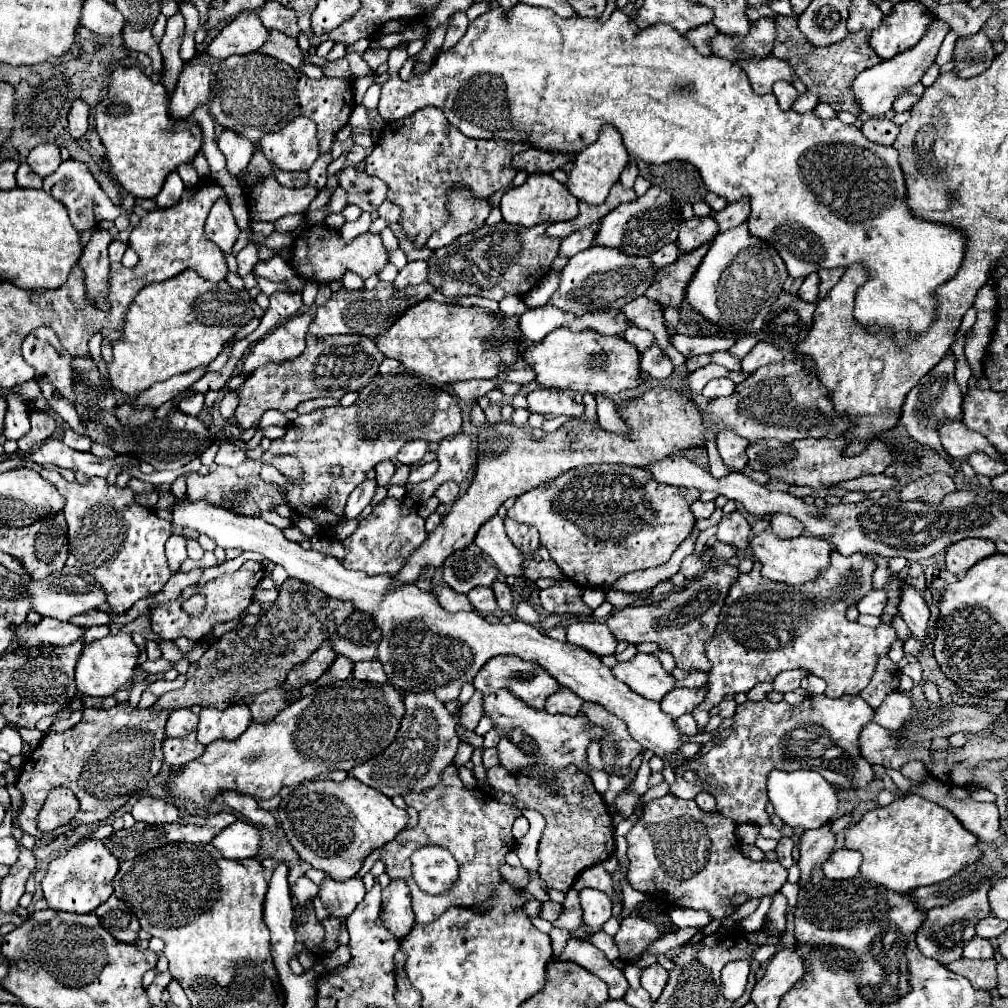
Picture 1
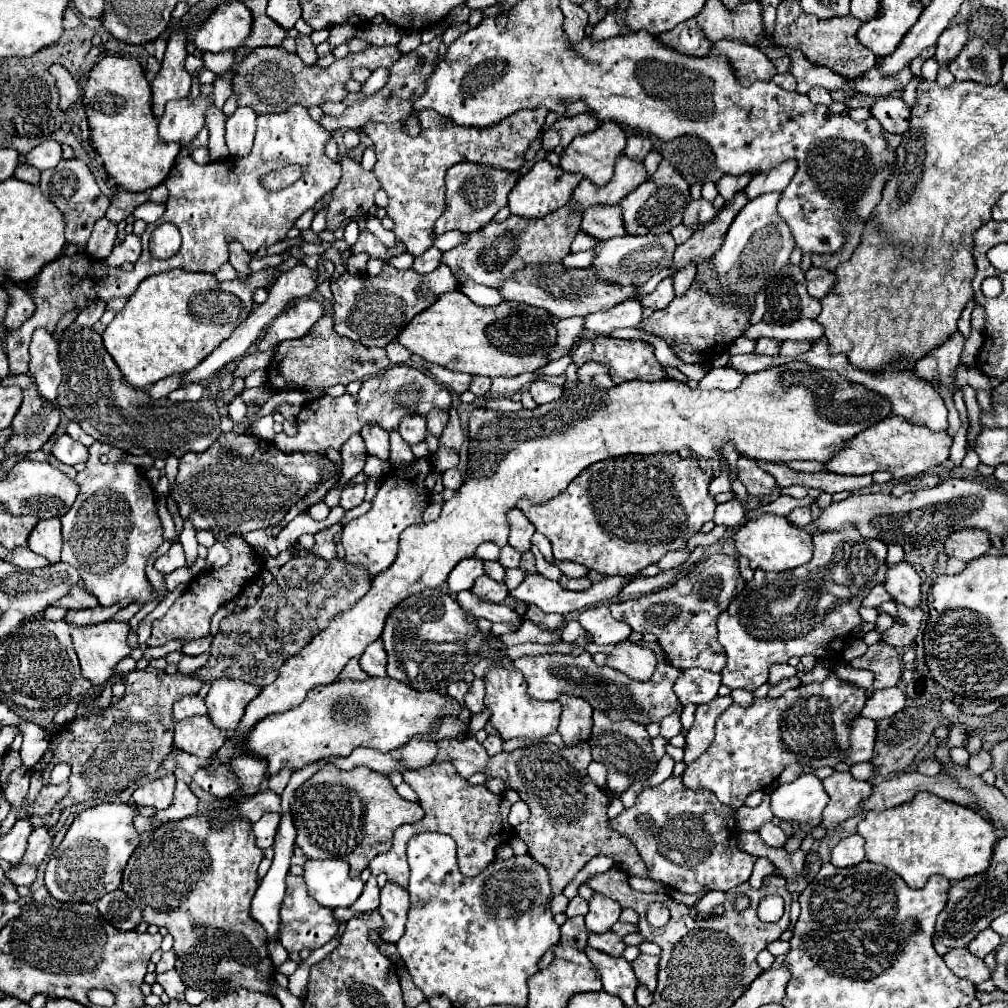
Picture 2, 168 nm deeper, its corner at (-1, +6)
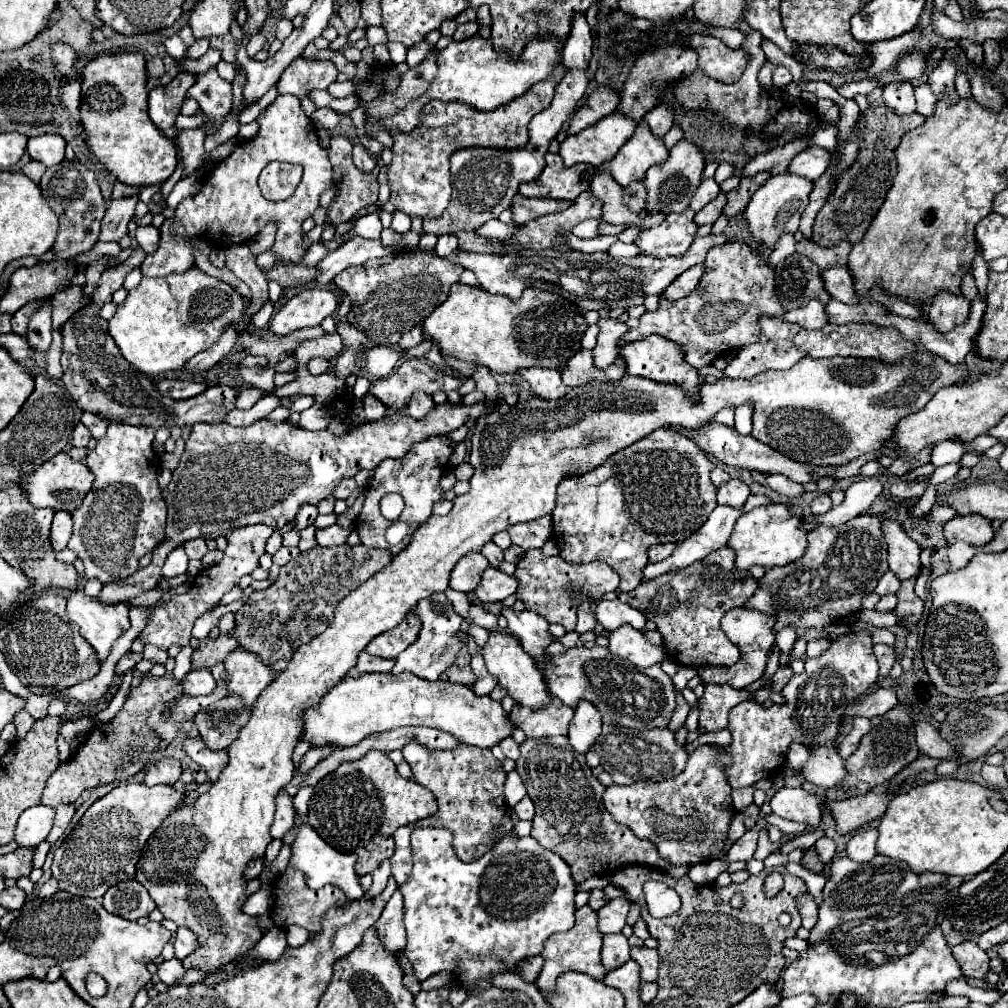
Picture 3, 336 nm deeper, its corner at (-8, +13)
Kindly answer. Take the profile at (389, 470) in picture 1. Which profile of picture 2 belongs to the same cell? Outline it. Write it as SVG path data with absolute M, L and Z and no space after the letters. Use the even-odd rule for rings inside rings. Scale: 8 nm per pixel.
M365 425L365 429L361 429L361 437L365 439L369 455L389 459L389 433L385 433L385 429L379 425Z

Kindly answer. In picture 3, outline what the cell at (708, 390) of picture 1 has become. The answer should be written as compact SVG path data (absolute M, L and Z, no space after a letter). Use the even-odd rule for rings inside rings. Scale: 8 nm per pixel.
M756 342L744 346L722 372L726 378L754 378L764 370L786 370L804 356L792 342Z

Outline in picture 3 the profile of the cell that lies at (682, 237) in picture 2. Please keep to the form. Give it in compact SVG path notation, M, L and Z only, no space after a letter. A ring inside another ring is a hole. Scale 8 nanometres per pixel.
M720 192L716 196L716 200L712 200L708 206L704 206L704 210L700 210L696 216L694 216L694 222L696 226L702 226L702 224L714 224L720 216L720 210L724 208L724 192Z

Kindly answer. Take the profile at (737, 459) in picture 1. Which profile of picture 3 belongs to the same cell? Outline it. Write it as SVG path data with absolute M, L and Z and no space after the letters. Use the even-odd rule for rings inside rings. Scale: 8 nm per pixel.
M754 470L750 474L764 488L770 488L770 490L784 494L784 496L800 496L804 492L802 484L796 484L794 480L786 478L784 474L762 474L762 472L754 472Z

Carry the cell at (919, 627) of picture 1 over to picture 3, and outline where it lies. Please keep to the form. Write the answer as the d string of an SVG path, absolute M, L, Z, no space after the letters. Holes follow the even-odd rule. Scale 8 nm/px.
M884 520L884 536L888 542L888 564L898 580L910 580L920 572L920 546L906 536L902 526Z

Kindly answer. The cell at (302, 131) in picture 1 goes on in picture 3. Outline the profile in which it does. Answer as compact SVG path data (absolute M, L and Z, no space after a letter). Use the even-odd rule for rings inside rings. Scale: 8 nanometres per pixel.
M278 96L268 108L260 112L256 120L260 124L256 138L240 142L228 158L220 160L212 172L206 174L200 192L182 200L176 208L176 214L164 220L160 226L160 246L154 254L146 256L140 268L142 276L168 276L172 272L190 270L194 266L194 248L190 240L205 237L219 248L226 248L250 242L270 222L278 224L272 252L288 262L298 262L304 256L304 250L300 248L302 222L316 212L320 196L334 186L328 150L320 144L316 128L304 114L300 98L296 96ZM272 160L302 164L304 168L304 176L296 192L282 202L266 200L258 188L258 174Z

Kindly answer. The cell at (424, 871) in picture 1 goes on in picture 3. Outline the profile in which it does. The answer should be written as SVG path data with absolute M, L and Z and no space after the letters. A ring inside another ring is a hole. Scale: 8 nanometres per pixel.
M414 828L414 832L412 832L412 854L414 854L412 876L400 890L404 894L404 924L406 924L406 934L408 934L408 944L406 944L404 952L406 952L406 958L412 962L414 976L420 982L430 978L432 974L444 970L444 972L452 974L468 994L480 994L480 992L494 986L492 984L494 976L504 974L504 972L516 972L518 964L524 958L540 954L544 950L544 942L552 934L566 932L574 926L574 910L576 910L574 908L574 888L576 888L576 884L572 884L568 864L558 854L554 854L550 850L544 850L532 836L526 836L526 838L500 838L496 842L496 846L488 854L484 854L484 858L478 858L476 862L460 862L454 848L452 848L452 832L450 830L444 830L444 828Z

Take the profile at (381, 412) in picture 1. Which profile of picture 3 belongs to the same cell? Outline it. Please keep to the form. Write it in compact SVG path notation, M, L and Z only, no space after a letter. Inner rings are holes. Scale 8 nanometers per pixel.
M408 358L388 378L374 380L368 392L374 394L384 406L390 406L390 410L400 412L408 406L412 394L418 390L426 394L434 394L438 390L450 392L458 390L460 384L460 378L434 370L426 360Z

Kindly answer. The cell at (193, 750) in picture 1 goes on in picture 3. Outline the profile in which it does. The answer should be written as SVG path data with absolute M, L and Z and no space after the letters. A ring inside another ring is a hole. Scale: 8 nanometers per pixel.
M222 698L214 704L210 704L208 708L200 710L196 716L194 716L194 724L204 740L204 744L210 748L210 750L224 750L232 744L232 740L238 738L238 732L240 728L248 722L250 718L250 708L244 710L244 706L240 706L240 698Z

